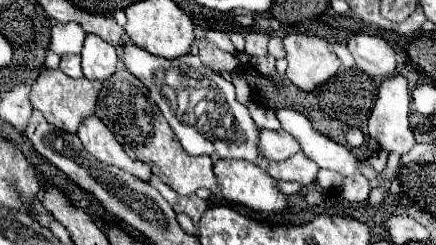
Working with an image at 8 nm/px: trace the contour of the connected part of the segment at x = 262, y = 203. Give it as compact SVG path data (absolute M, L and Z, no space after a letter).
M216 160L214 174L222 186L224 198L230 202L238 202L248 206L250 210L266 212L266 214L280 214L288 208L288 198L280 192L278 182L272 176L268 176L268 172L258 164L246 160Z

